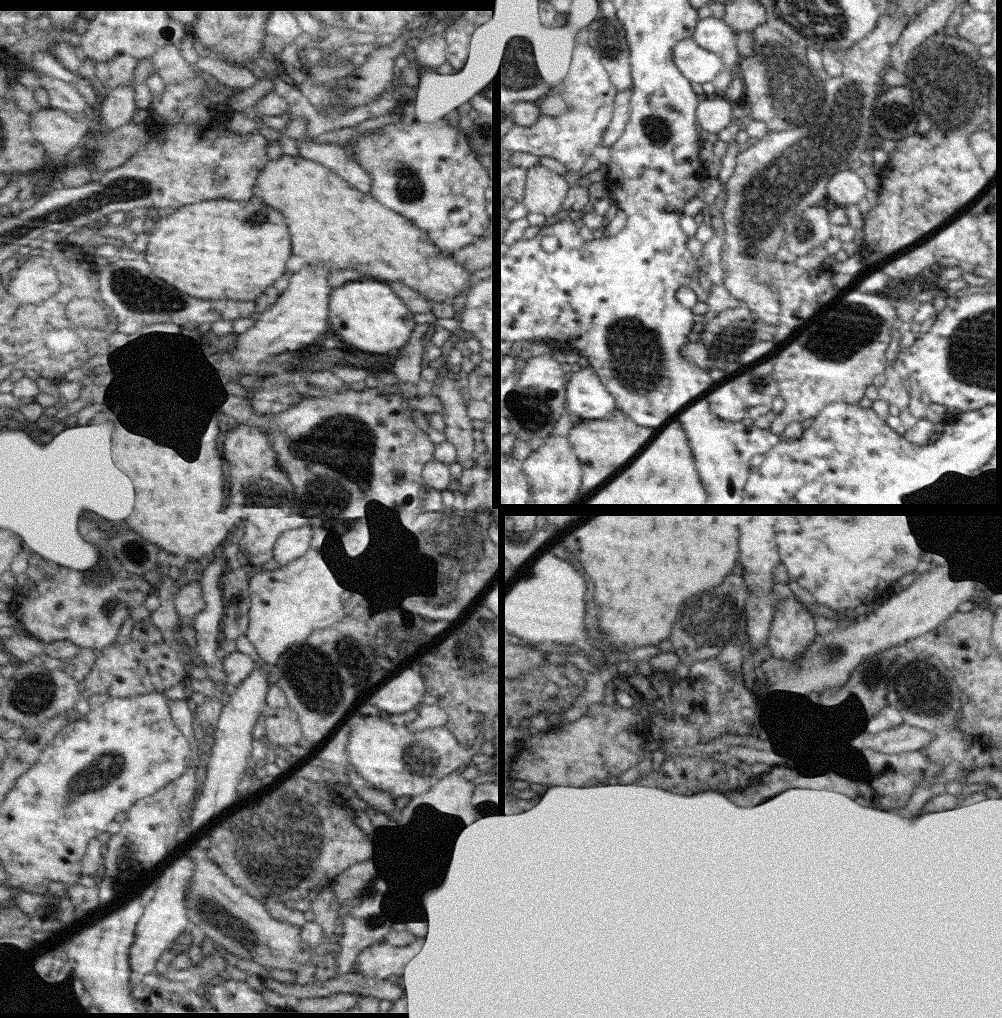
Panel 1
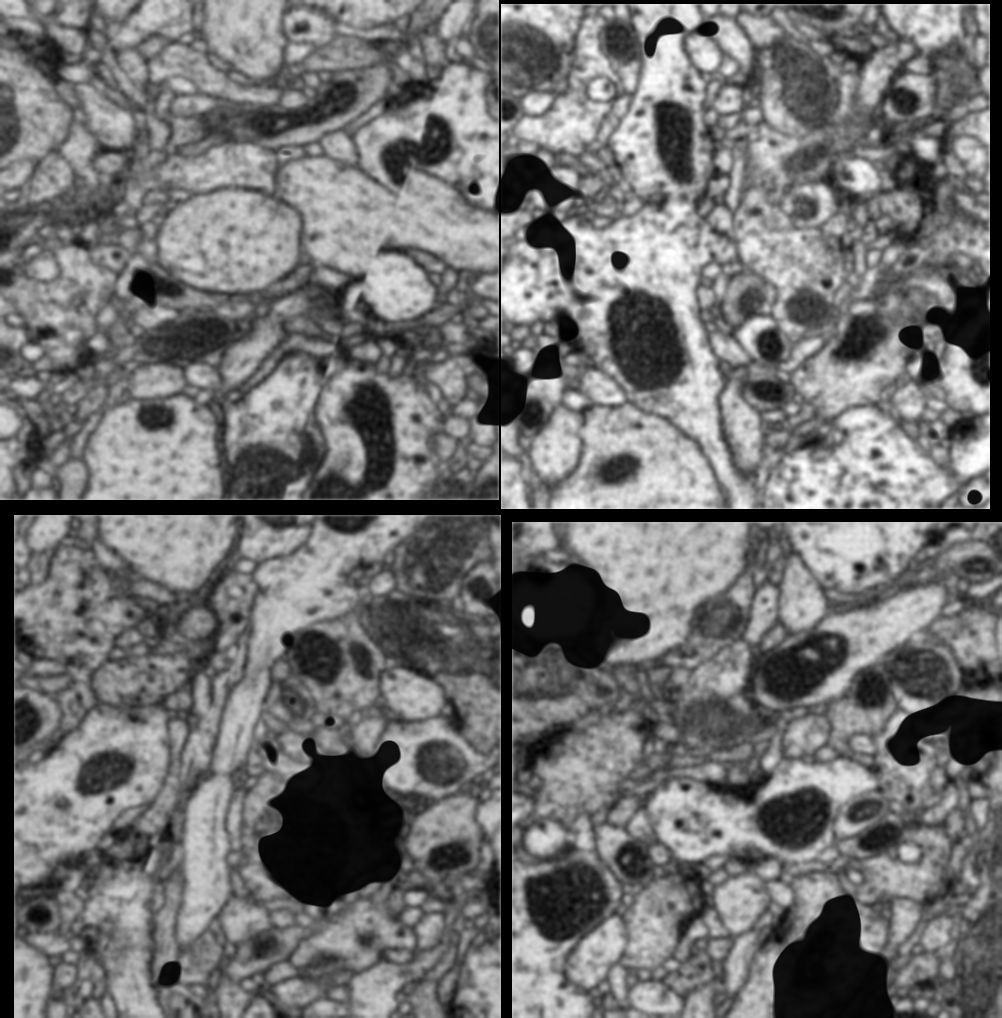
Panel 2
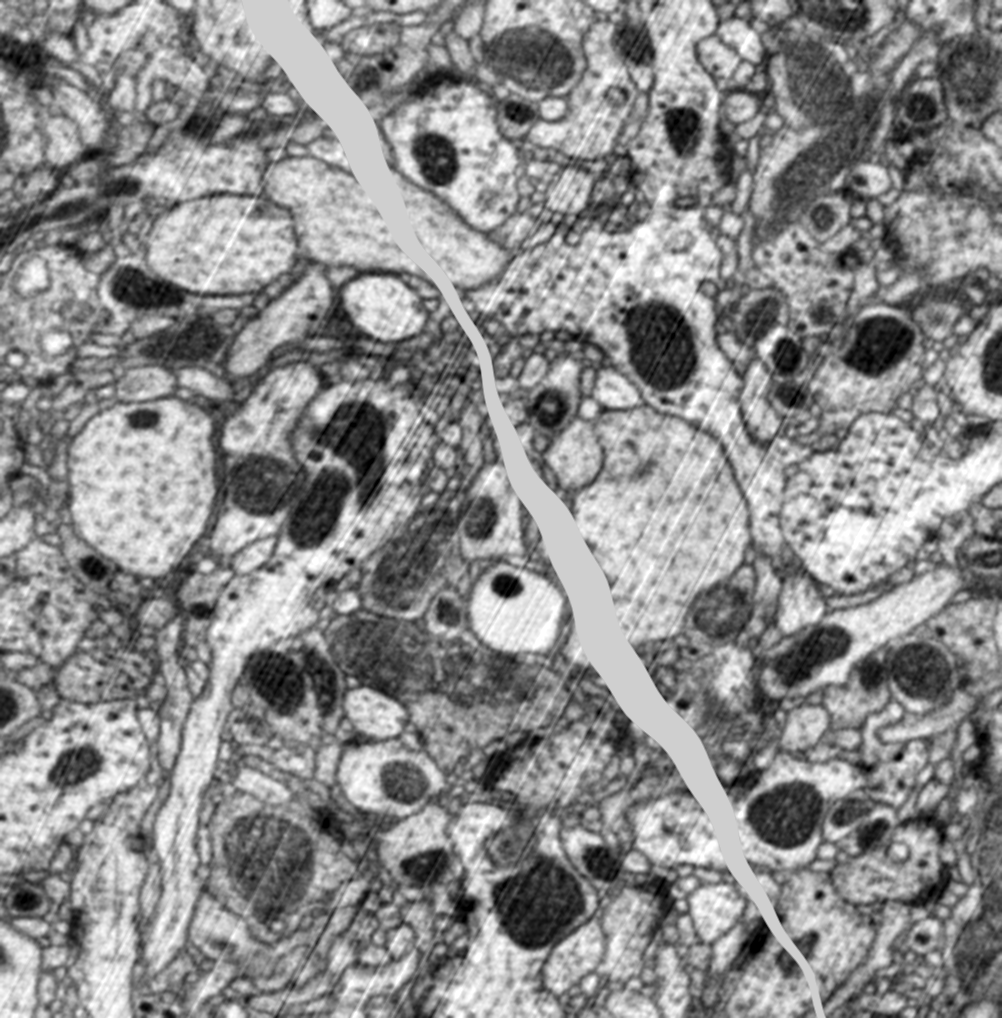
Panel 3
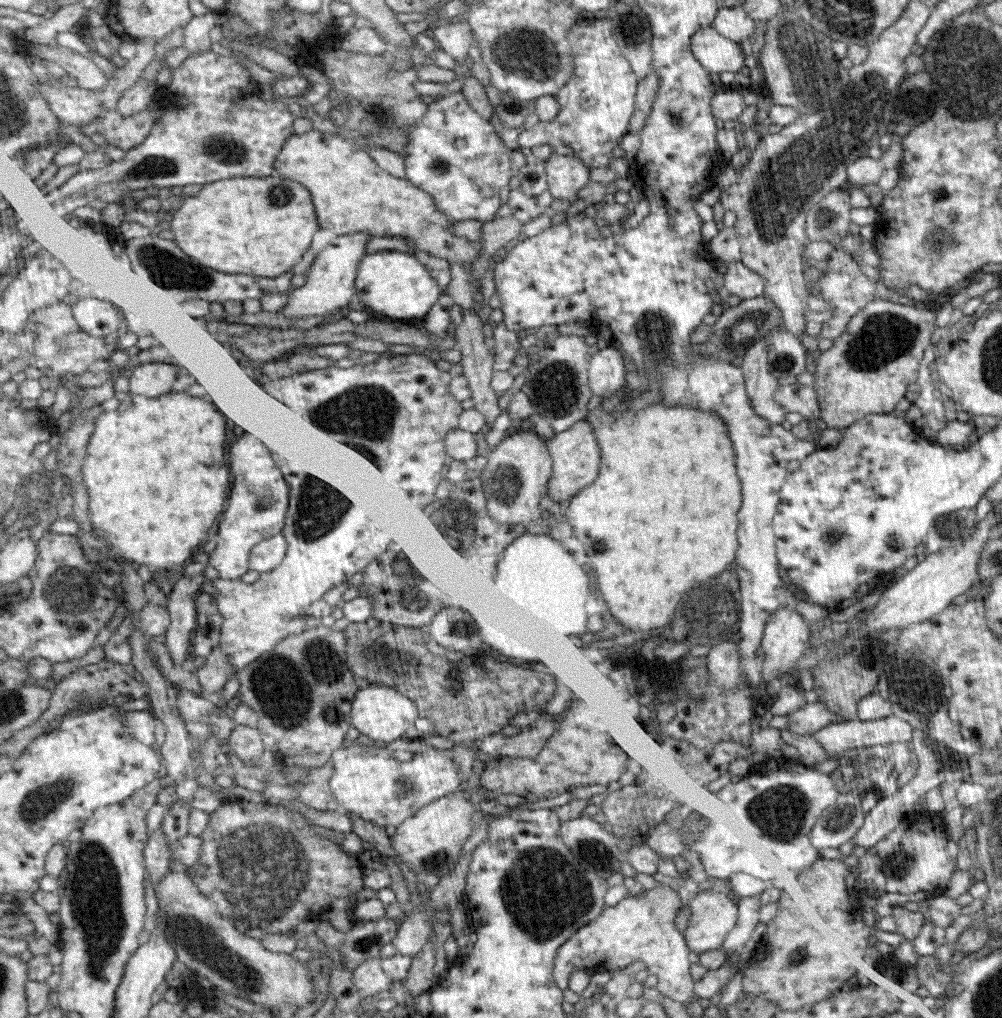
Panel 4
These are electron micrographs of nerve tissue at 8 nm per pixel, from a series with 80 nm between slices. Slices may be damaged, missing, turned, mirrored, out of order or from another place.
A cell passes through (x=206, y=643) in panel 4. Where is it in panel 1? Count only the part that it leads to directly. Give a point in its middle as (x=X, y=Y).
(x=236, y=587)

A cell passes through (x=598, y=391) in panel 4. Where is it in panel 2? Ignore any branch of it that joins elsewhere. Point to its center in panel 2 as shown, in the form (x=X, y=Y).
(x=596, y=384)

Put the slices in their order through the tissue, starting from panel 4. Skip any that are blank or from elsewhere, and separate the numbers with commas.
4, 1, 3, 2

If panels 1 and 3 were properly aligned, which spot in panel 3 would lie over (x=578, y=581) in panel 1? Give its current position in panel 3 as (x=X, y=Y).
(x=556, y=595)

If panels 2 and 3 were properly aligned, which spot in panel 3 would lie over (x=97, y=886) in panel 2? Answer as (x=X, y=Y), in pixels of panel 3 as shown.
(x=83, y=870)

